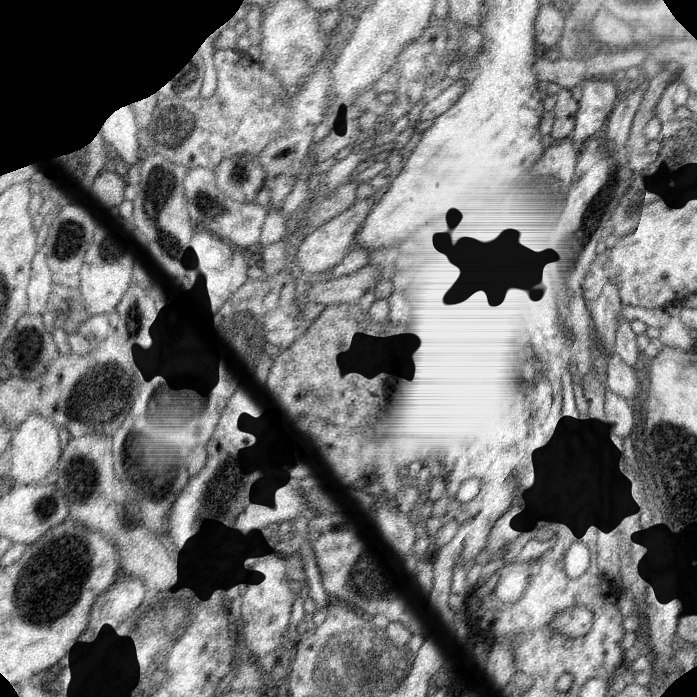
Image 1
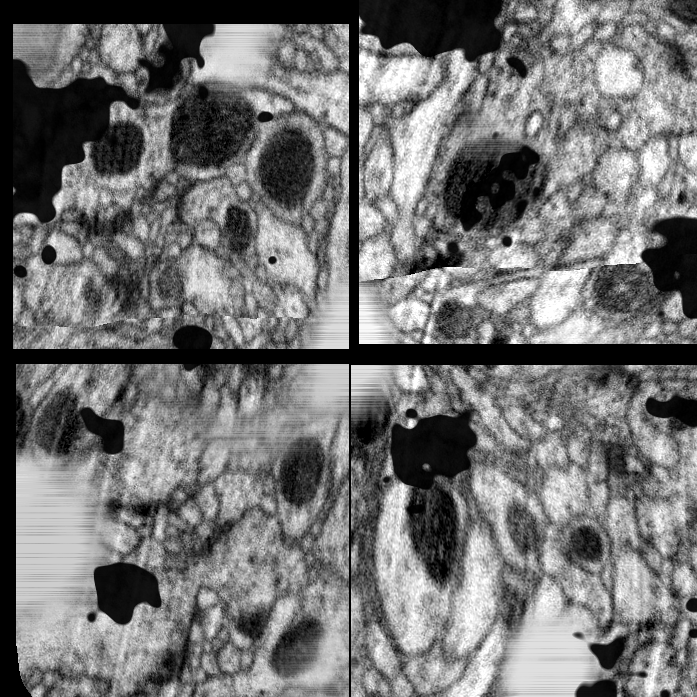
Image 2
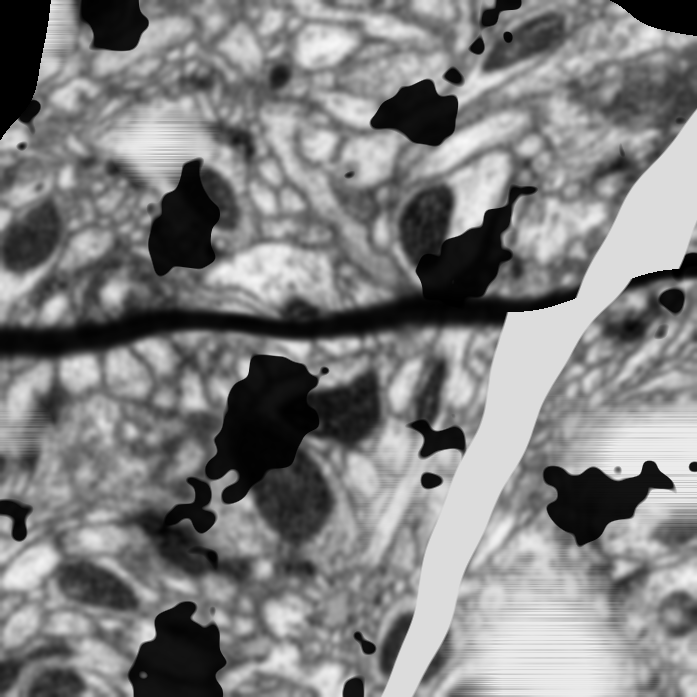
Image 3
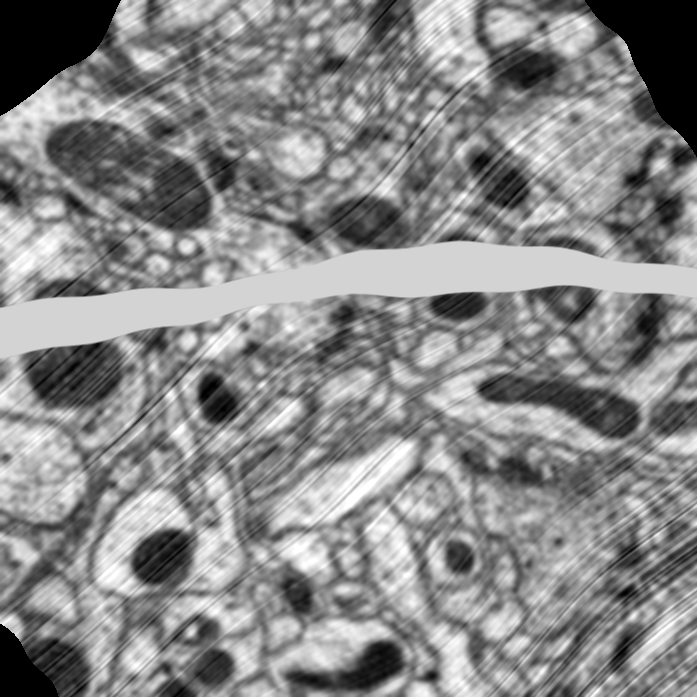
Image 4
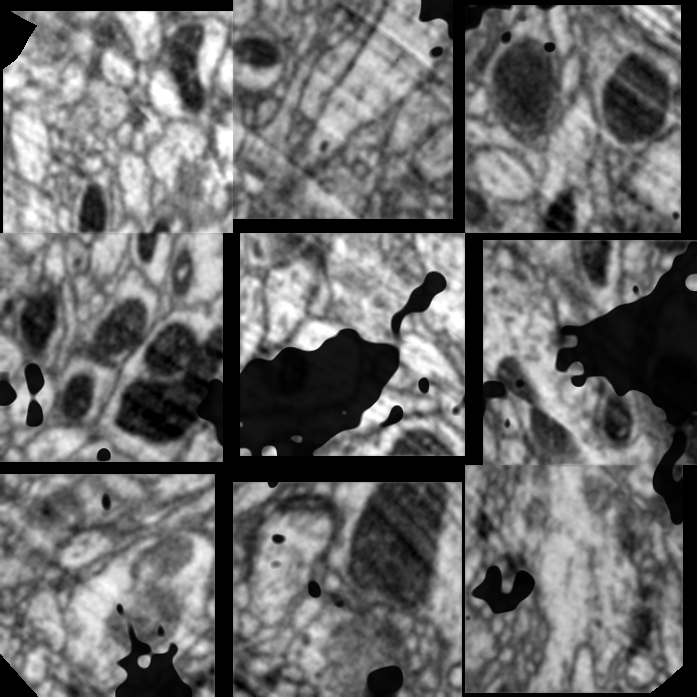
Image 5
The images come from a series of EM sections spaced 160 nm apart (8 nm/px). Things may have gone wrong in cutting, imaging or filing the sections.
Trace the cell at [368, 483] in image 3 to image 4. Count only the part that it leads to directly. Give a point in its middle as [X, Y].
[437, 345]

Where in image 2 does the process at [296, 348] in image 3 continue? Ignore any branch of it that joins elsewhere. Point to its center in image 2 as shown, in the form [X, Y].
[496, 299]

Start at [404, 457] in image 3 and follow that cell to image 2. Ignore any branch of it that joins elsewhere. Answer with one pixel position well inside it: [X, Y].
[370, 268]

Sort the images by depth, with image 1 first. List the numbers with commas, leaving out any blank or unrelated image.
1, 5, 4, 2, 3

